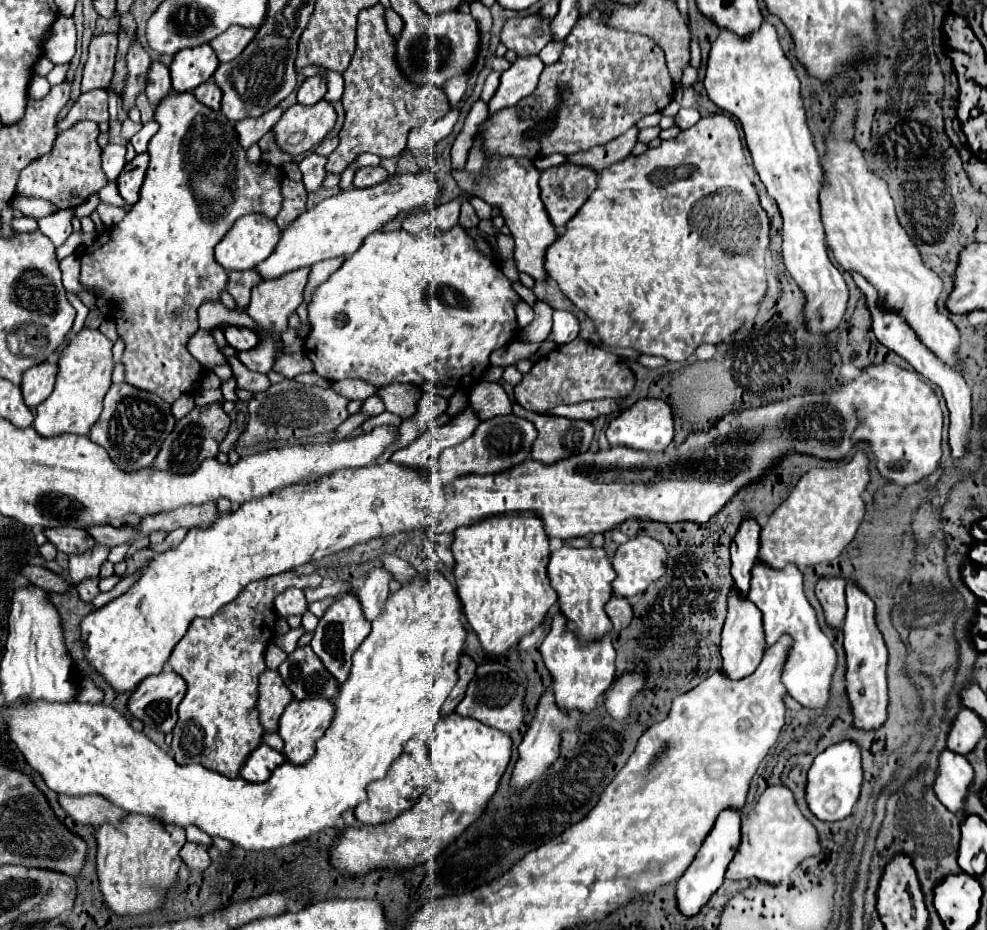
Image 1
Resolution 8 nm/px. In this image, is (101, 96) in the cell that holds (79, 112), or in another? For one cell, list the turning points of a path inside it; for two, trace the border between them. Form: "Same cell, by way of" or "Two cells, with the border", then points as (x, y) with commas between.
Same cell, by way of (89, 104)

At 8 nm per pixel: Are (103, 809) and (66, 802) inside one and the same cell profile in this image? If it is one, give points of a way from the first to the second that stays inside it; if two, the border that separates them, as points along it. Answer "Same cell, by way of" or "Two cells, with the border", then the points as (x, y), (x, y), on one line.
Same cell, by way of (84, 803)

